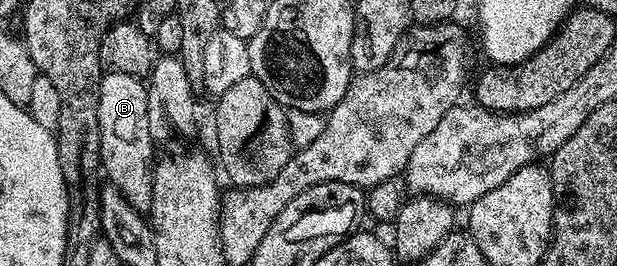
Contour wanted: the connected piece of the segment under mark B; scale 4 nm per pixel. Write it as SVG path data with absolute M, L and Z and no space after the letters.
M106 72L99 87L99 135L101 167L104 176L131 203L131 207L147 211L151 207L153 186L153 131L147 119L147 85L140 77Z

